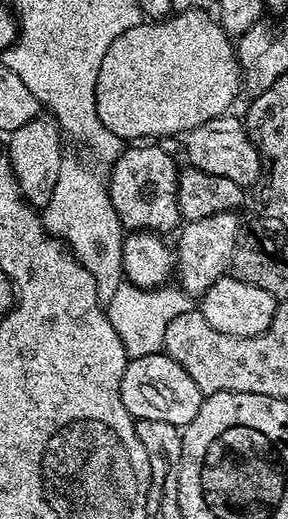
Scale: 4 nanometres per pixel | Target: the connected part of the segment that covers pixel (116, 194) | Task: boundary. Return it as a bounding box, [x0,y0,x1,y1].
[109,146,181,234]

